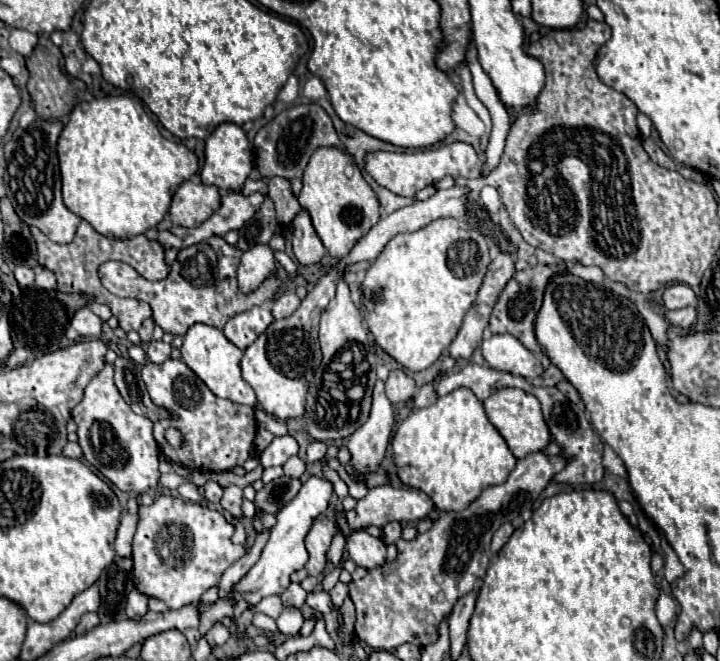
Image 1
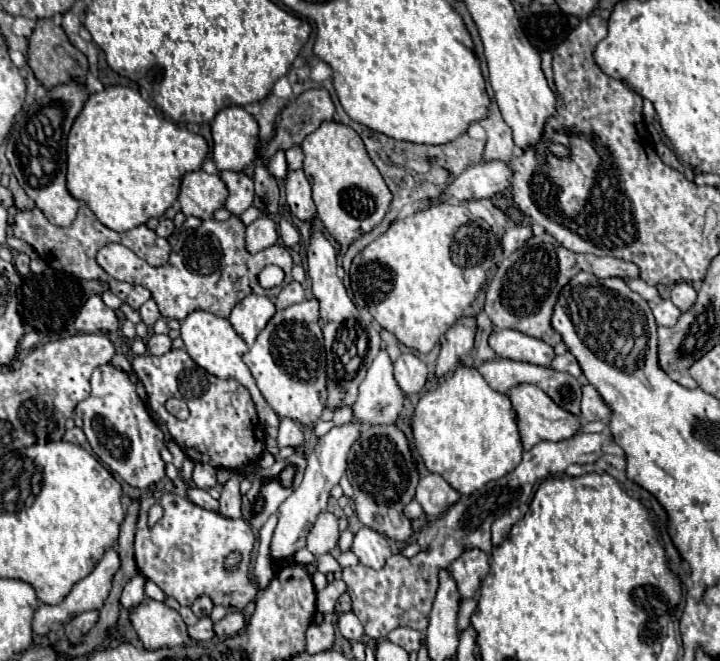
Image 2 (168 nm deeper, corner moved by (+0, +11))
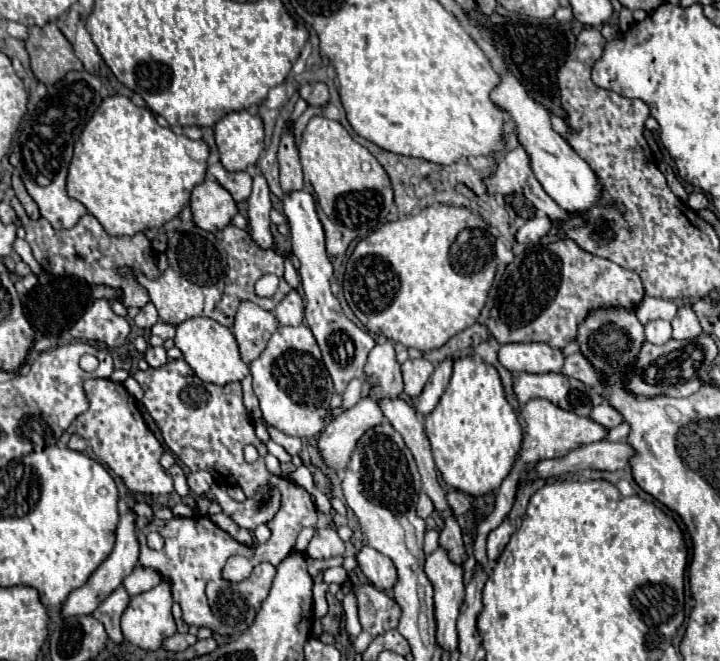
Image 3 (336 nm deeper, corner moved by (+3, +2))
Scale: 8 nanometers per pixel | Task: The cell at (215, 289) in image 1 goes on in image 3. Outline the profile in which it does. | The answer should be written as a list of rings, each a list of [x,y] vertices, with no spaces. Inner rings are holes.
[[[198,226],[180,228],[168,238],[168,268],[158,280],[142,278],[150,300],[154,302],[160,320],[178,326],[194,316],[208,316],[222,326],[232,328],[238,304],[250,300],[264,310],[274,310],[276,304],[292,290],[284,280],[282,256],[274,250],[260,248],[248,230],[226,226],[220,232],[206,232]],[[264,274],[276,274],[280,278],[278,294],[272,298],[260,298],[254,294],[254,284]]]

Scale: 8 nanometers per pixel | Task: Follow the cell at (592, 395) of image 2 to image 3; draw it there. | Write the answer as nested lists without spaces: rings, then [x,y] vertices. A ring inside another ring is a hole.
[[[606,404],[596,406],[596,408],[590,412],[590,418],[592,418],[594,422],[606,426],[606,428],[614,428],[614,426],[618,426],[618,424],[624,422],[622,414],[620,414],[616,408],[612,408],[610,404],[608,404],[608,406],[606,406]]]

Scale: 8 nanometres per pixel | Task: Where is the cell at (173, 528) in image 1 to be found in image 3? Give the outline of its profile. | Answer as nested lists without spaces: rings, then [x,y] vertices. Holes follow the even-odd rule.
[[[198,516],[198,518],[172,518],[172,520],[158,520],[154,518],[146,530],[142,530],[140,534],[148,534],[148,532],[160,532],[166,540],[164,548],[160,552],[154,552],[146,546],[146,540],[140,540],[140,564],[142,566],[148,566],[148,568],[154,568],[156,572],[160,572],[170,584],[172,584],[172,594],[174,594],[174,600],[180,604],[182,608],[182,618],[188,626],[206,626],[210,628],[214,634],[222,634],[222,636],[236,636],[236,634],[242,634],[256,618],[256,612],[260,610],[260,604],[264,602],[264,598],[268,596],[270,592],[270,582],[276,574],[276,568],[272,564],[260,564],[252,570],[252,574],[242,580],[242,582],[228,582],[222,578],[222,568],[226,564],[226,560],[230,556],[246,556],[246,558],[252,558],[252,548],[250,546],[244,546],[240,542],[236,542],[234,538],[230,538],[222,528],[218,528],[210,518],[206,516]],[[208,590],[210,590],[210,596],[216,600],[214,604],[210,604],[208,600]]]

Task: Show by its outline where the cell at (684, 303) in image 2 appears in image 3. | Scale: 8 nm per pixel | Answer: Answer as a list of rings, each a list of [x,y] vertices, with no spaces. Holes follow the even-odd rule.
[[[682,306],[672,320],[672,338],[674,340],[694,340],[702,334],[700,322],[690,306]]]

